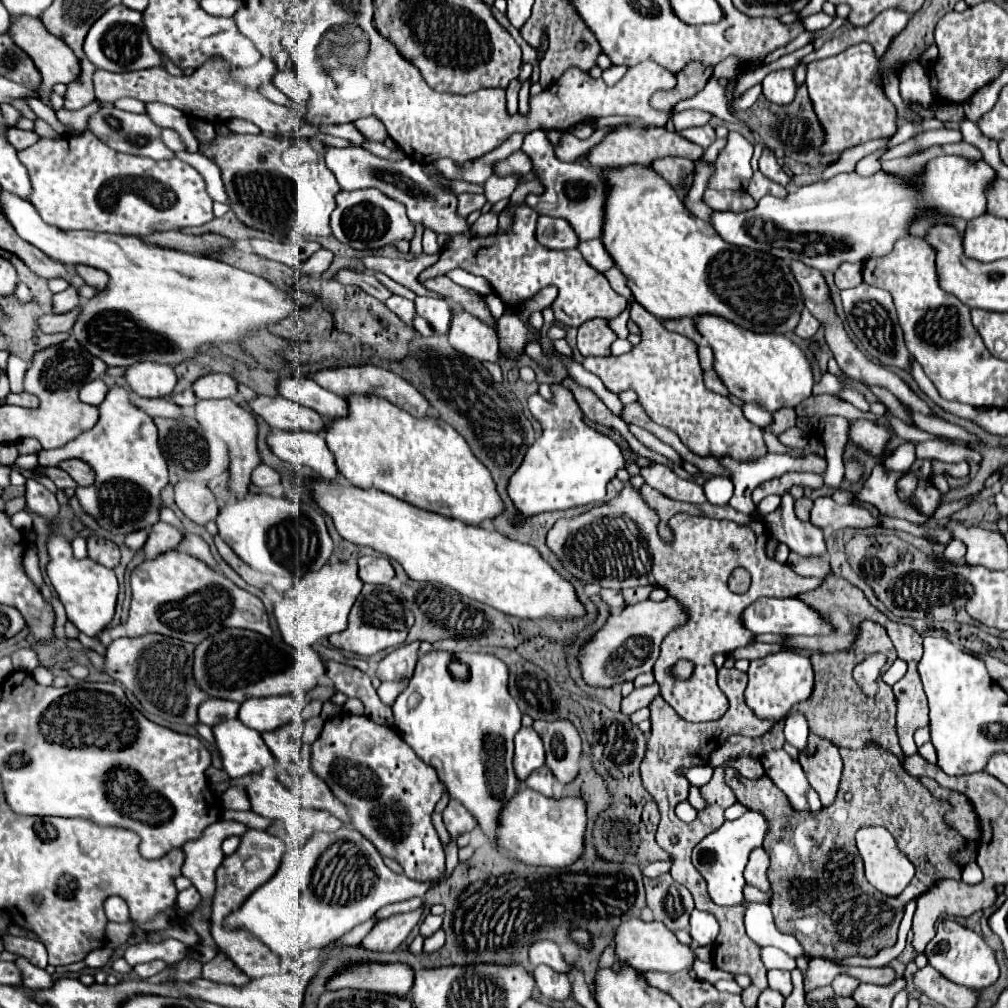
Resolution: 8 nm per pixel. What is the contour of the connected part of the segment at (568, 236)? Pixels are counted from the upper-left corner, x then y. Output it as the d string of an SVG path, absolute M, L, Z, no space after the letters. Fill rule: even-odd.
M548 216L538 218L536 238L540 244L552 250L568 250L568 248L576 248L578 244L578 238L568 222L560 218L548 218Z

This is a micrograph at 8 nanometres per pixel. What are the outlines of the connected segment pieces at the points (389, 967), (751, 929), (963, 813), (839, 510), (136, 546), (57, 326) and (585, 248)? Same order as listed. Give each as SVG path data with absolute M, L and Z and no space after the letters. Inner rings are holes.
M360 964L352 966L328 982L328 990L354 988L386 994L408 994L414 972L406 964Z
M750 904L750 910L746 910L746 932L758 946L776 946L792 958L812 960L812 956L804 952L804 948L794 940L794 936L782 934L774 926L768 904Z
M920 778L920 782L932 792L932 796L936 796L940 800L944 798L952 808L956 808L956 810L946 814L946 818L944 818L946 824L950 828L954 828L968 842L976 842L980 838L980 828L978 828L976 814L974 814L974 808L970 808L968 798L964 794L960 794L960 792L938 786L938 782L934 782L930 778Z
M820 496L814 500L812 508L812 524L818 528L870 528L878 526L880 520L872 516L866 506L840 506L830 496Z
M138 530L138 532L132 532L132 534L128 534L126 538L124 538L124 544L130 548L130 550L140 550L142 546L144 546L144 542L146 542L146 538L148 538L148 534L144 532L144 530Z
M72 310L68 316L54 316L54 314L48 314L48 316L42 316L38 320L38 328L46 334L54 334L54 332L70 332L72 330L72 322L74 318L78 316L78 310Z
M598 238L578 244L578 250L582 252L582 258L598 272L606 272L614 266L614 262L610 262L610 256L606 254L606 250Z

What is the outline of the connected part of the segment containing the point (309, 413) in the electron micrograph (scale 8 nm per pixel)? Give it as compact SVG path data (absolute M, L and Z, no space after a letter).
M256 396L248 402L252 412L260 416L270 428L278 430L324 430L322 416L302 404L290 402L282 396Z

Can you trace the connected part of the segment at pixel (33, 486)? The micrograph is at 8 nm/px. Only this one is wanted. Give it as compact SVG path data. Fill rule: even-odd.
M28 480L26 482L26 508L44 518L56 518L60 506L58 506L56 496L48 488L38 484L36 480Z

